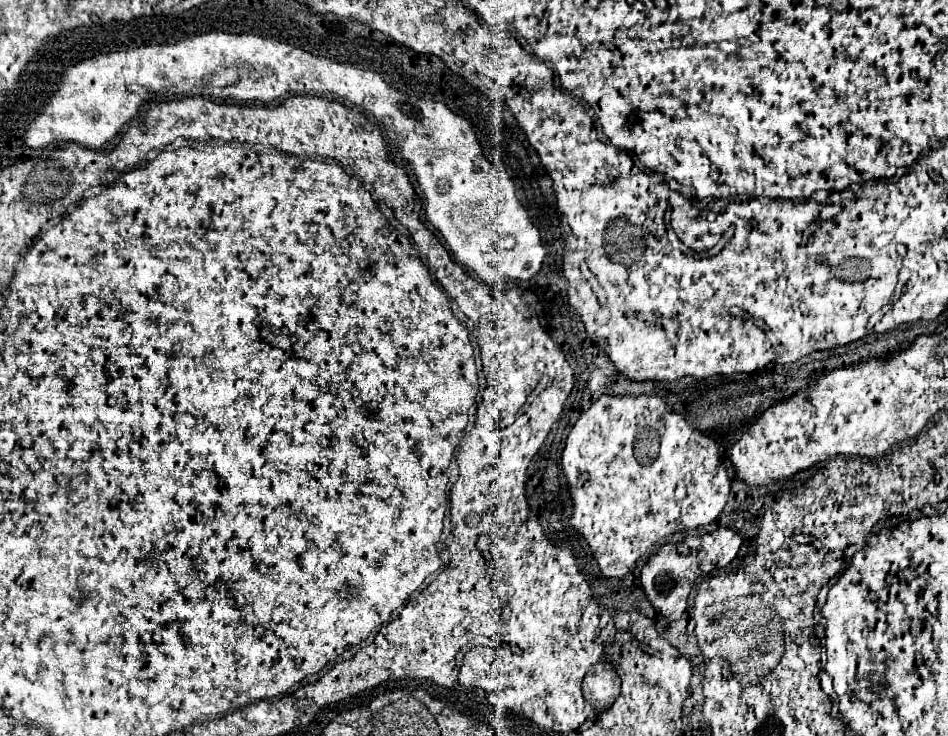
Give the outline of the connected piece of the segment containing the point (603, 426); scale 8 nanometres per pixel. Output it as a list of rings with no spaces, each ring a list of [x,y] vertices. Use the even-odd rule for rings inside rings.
[[[601,395],[581,417],[579,421],[573,425],[569,437],[567,437],[567,443],[565,443],[565,449],[563,449],[563,471],[565,471],[565,479],[569,486],[571,494],[571,513],[569,513],[569,525],[573,529],[577,529],[577,533],[583,537],[583,541],[589,545],[591,549],[591,555],[599,567],[599,575],[603,581],[623,581],[627,575],[633,573],[635,565],[639,561],[643,561],[649,553],[653,553],[657,547],[665,545],[663,539],[671,539],[675,533],[687,533],[691,529],[699,529],[699,527],[705,527],[705,525],[711,525],[719,513],[723,511],[725,503],[727,503],[727,497],[729,497],[729,489],[731,489],[731,479],[723,467],[723,461],[721,461],[721,453],[719,453],[719,447],[715,443],[713,437],[701,433],[699,429],[695,427],[689,427],[685,423],[685,419],[673,411],[667,409],[667,405],[654,395],[639,395],[639,397],[611,397],[611,395]],[[578,479],[588,479],[583,486],[578,486]]]

